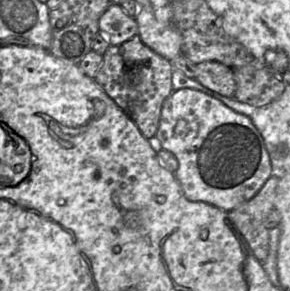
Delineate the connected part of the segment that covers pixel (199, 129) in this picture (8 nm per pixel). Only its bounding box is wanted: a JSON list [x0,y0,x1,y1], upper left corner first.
[154,88,274,212]

